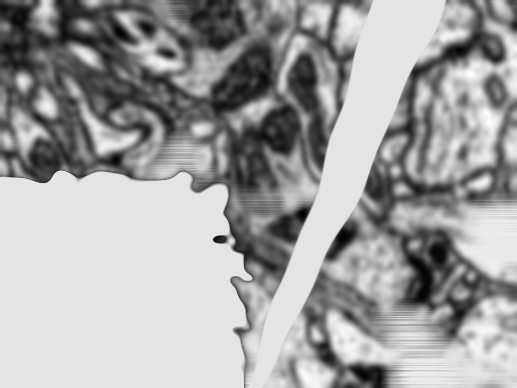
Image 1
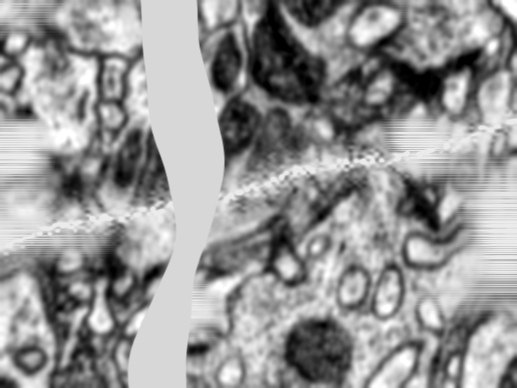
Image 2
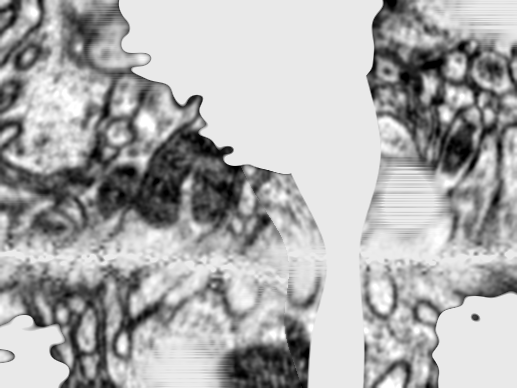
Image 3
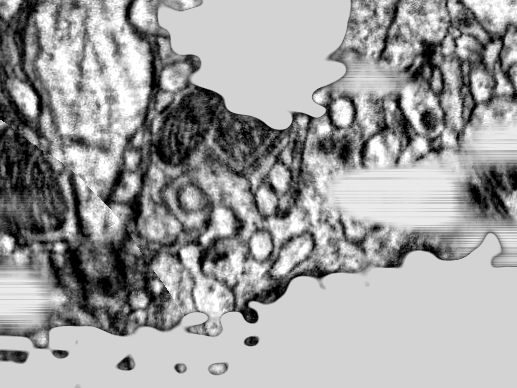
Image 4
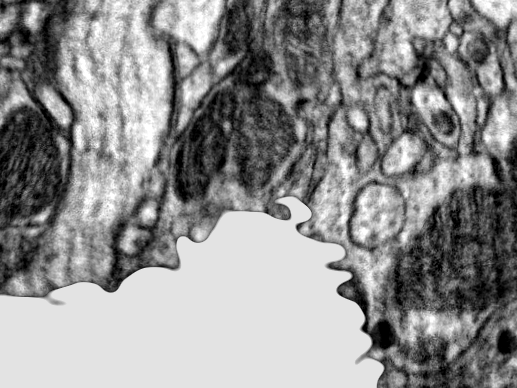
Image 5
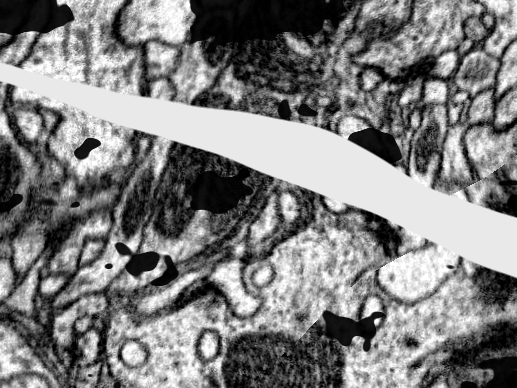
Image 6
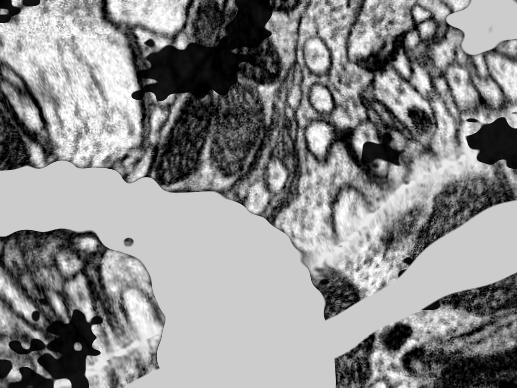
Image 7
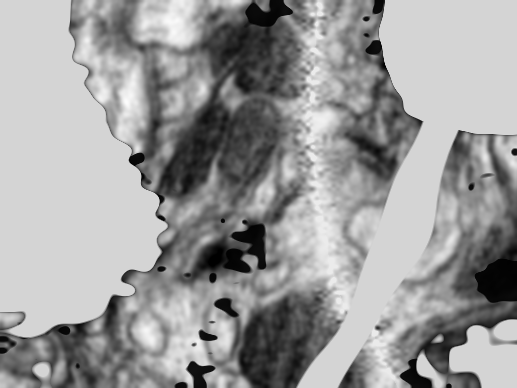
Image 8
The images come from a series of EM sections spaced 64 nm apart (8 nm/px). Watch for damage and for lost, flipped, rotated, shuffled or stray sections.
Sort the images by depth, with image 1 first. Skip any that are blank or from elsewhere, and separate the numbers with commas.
1, 2, 3, 6, 8, 7, 4, 5

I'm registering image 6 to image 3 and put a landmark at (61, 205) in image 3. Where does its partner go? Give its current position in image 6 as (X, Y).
(91, 225)

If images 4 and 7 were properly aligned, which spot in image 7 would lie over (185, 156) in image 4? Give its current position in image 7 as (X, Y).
(180, 171)

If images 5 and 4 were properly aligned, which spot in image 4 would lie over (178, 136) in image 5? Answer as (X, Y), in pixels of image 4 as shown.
(163, 109)

